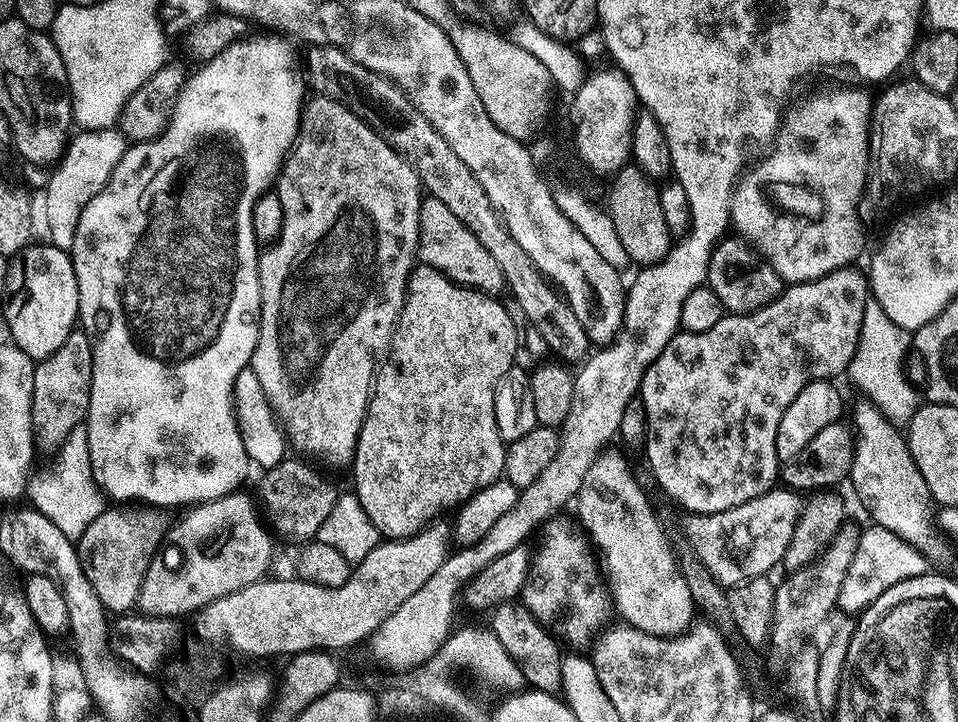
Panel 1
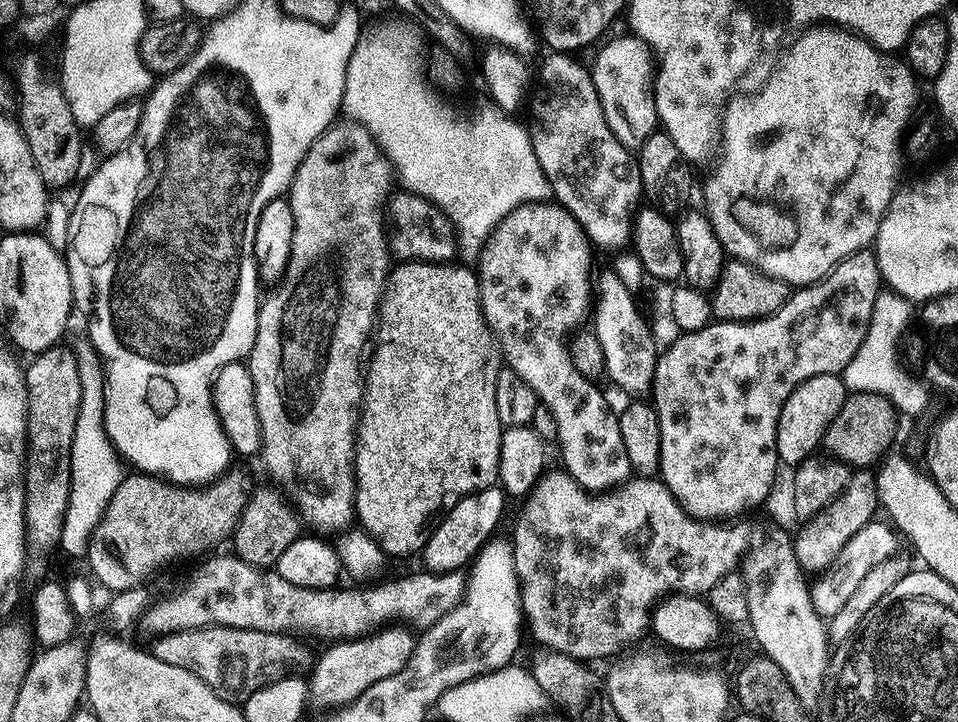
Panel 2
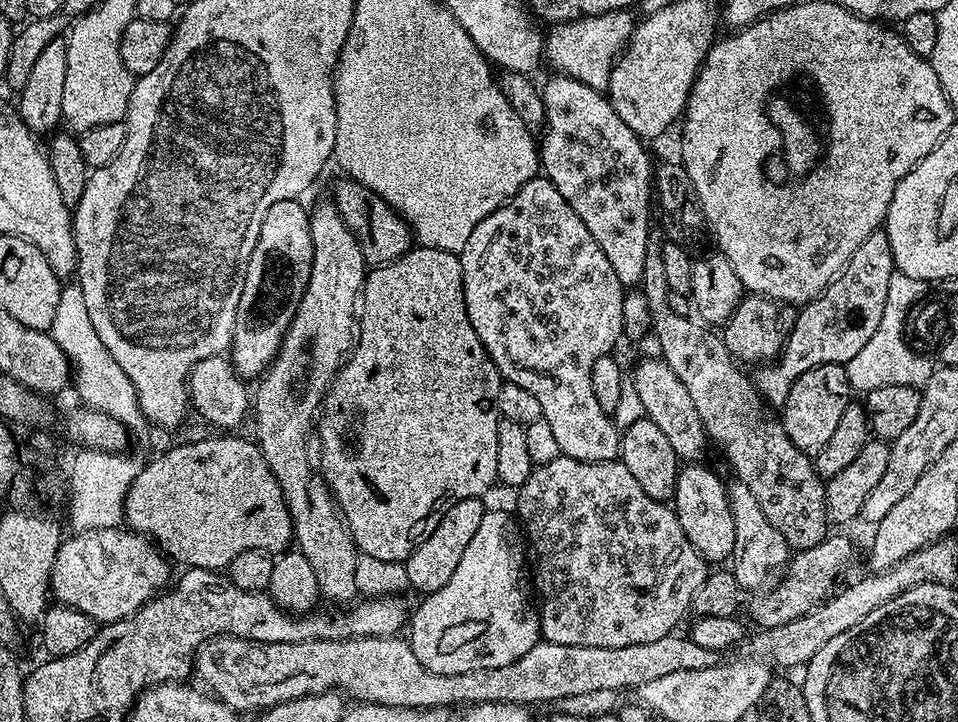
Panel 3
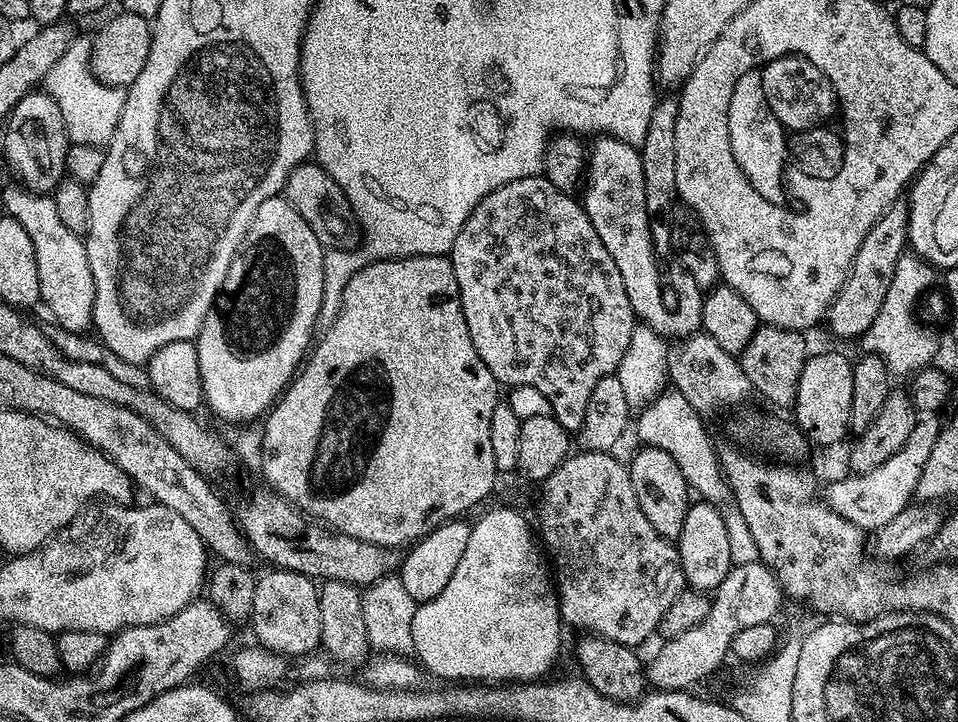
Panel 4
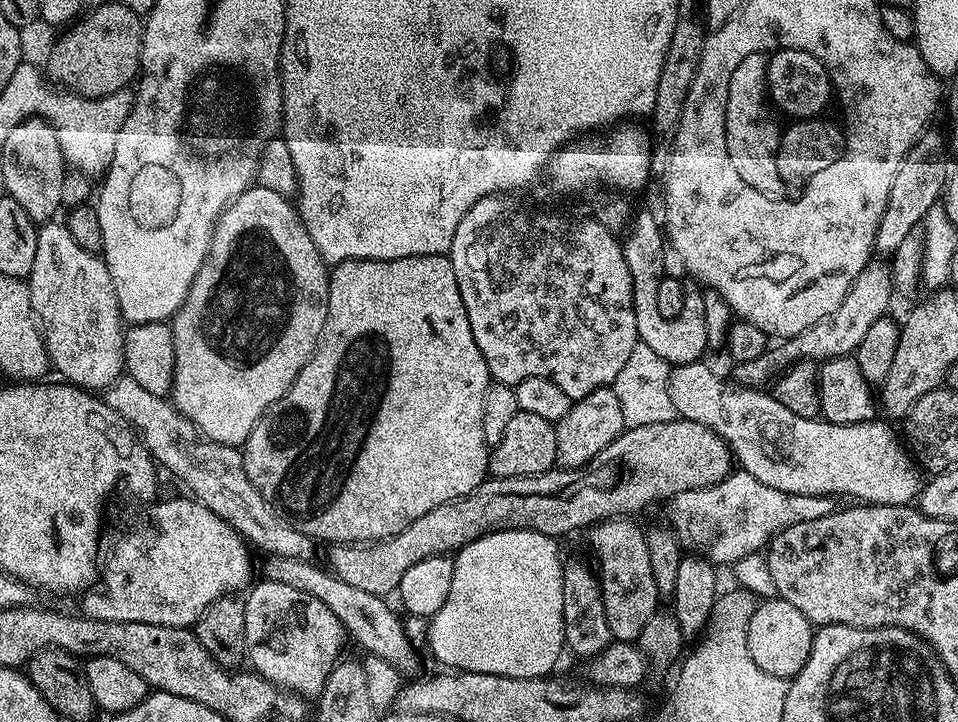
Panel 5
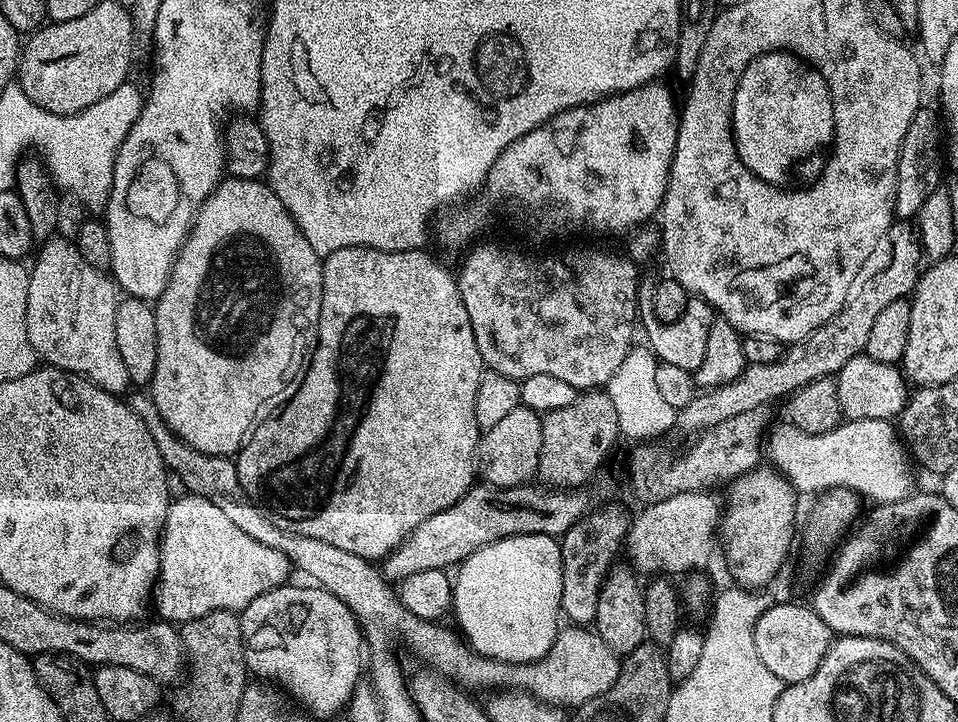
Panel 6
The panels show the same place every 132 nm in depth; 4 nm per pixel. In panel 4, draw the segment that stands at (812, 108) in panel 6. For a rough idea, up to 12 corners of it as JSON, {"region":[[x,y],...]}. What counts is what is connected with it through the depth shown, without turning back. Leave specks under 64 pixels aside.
{"region":[[756,74],[726,104],[734,168],[762,200],[780,200],[776,124]]}

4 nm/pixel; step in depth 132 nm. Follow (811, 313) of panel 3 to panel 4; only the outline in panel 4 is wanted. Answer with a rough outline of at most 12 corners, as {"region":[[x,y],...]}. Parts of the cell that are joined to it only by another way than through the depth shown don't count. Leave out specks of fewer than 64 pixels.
{"region":[[908,201],[862,238],[826,324],[844,340],[878,318],[908,244]]}

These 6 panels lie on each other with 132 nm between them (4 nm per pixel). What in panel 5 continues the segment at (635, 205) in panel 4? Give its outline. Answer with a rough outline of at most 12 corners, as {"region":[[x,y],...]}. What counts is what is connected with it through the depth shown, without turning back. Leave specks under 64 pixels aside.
{"region":[[648,214],[622,243],[639,343],[670,366],[705,359],[706,310],[684,284],[682,314],[658,314],[666,240]]}

